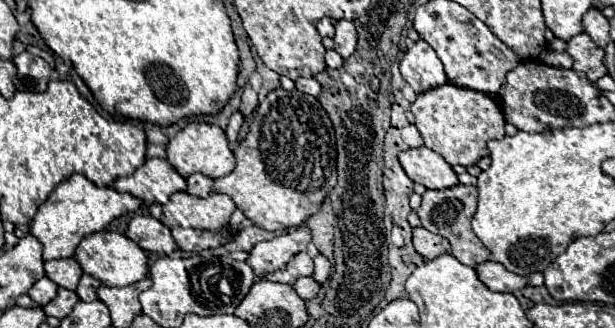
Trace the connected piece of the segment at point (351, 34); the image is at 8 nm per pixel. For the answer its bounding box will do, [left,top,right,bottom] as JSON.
[334,21,358,59]

